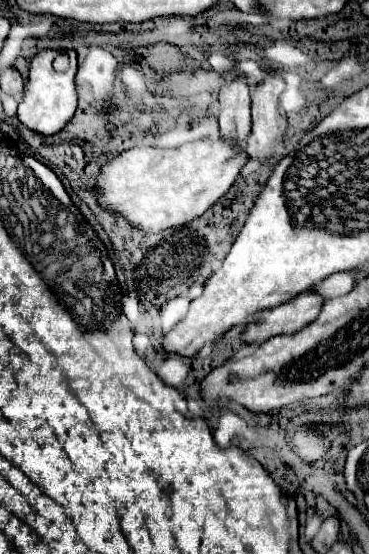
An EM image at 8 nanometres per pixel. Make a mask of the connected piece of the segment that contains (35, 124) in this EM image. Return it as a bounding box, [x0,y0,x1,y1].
[18,51,76,135]

